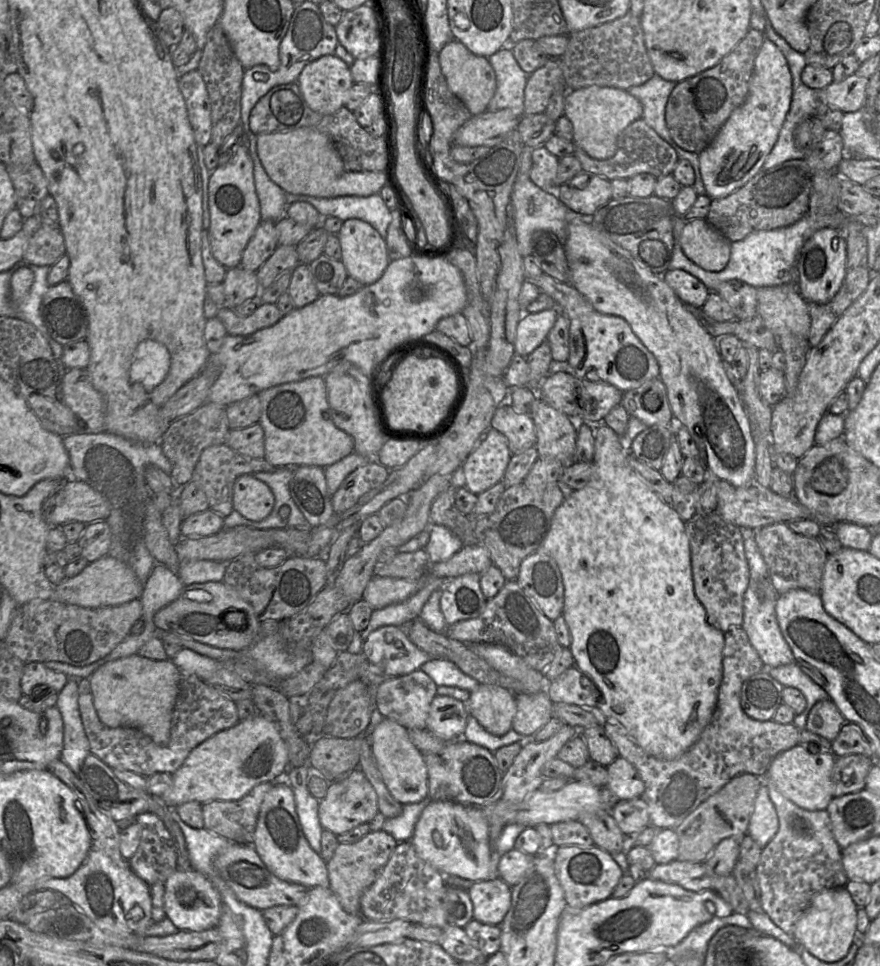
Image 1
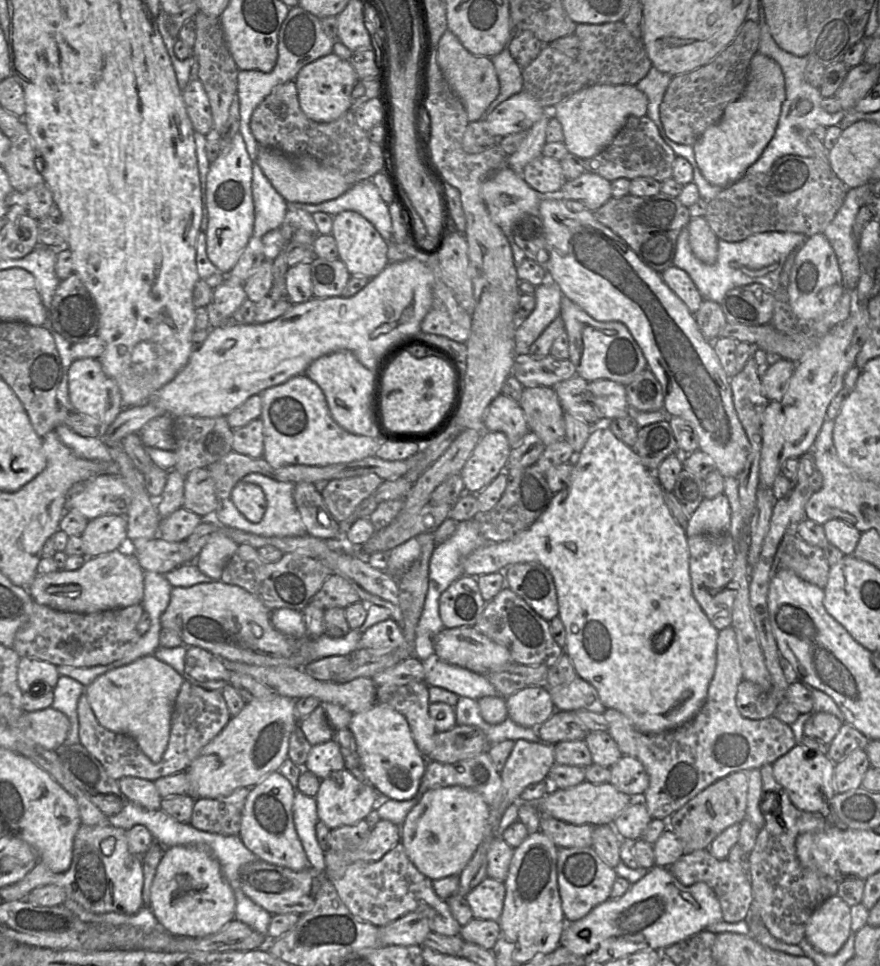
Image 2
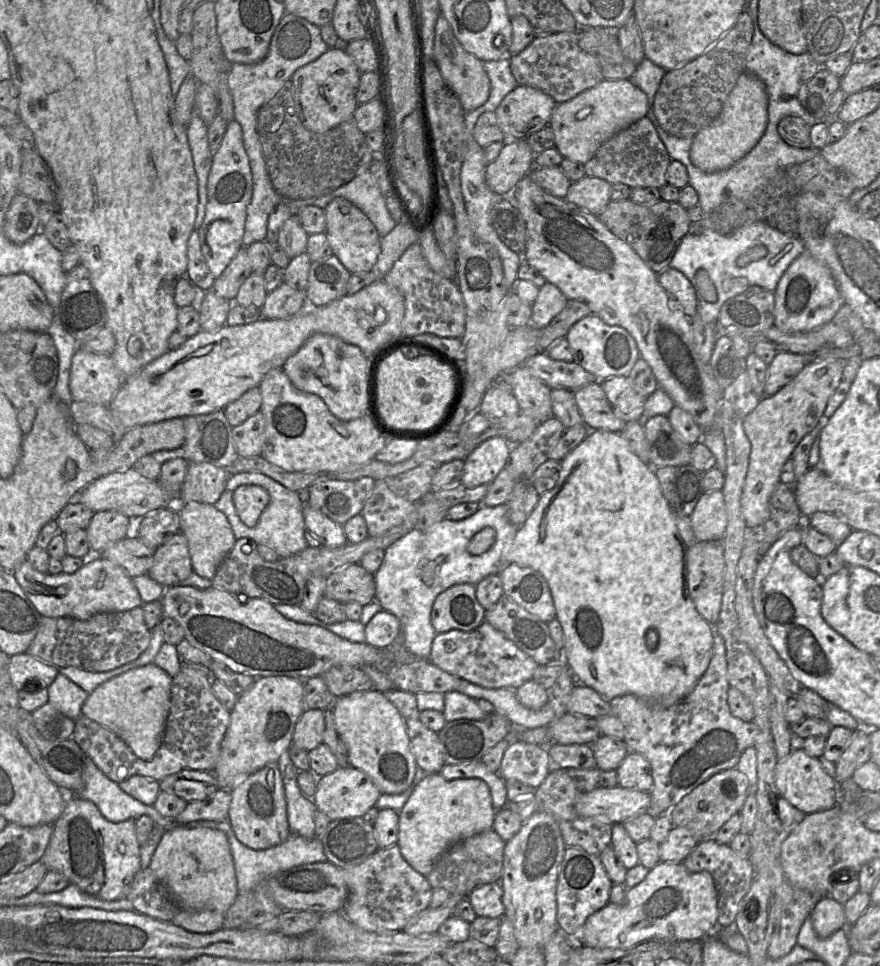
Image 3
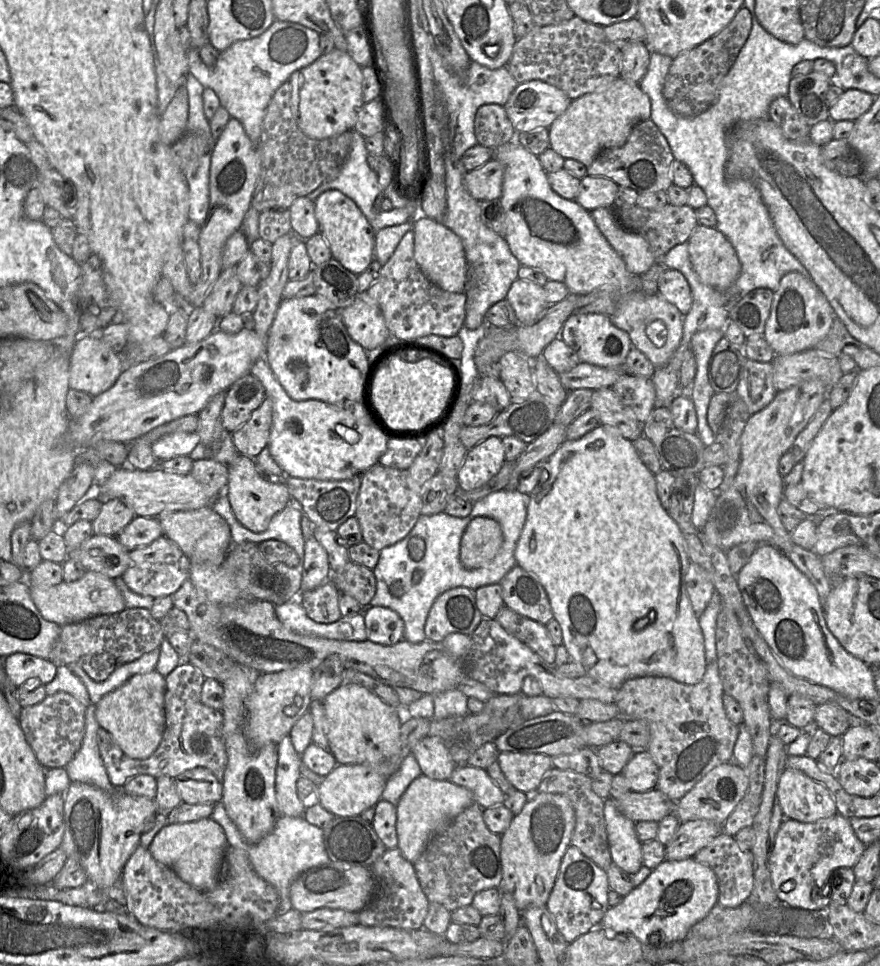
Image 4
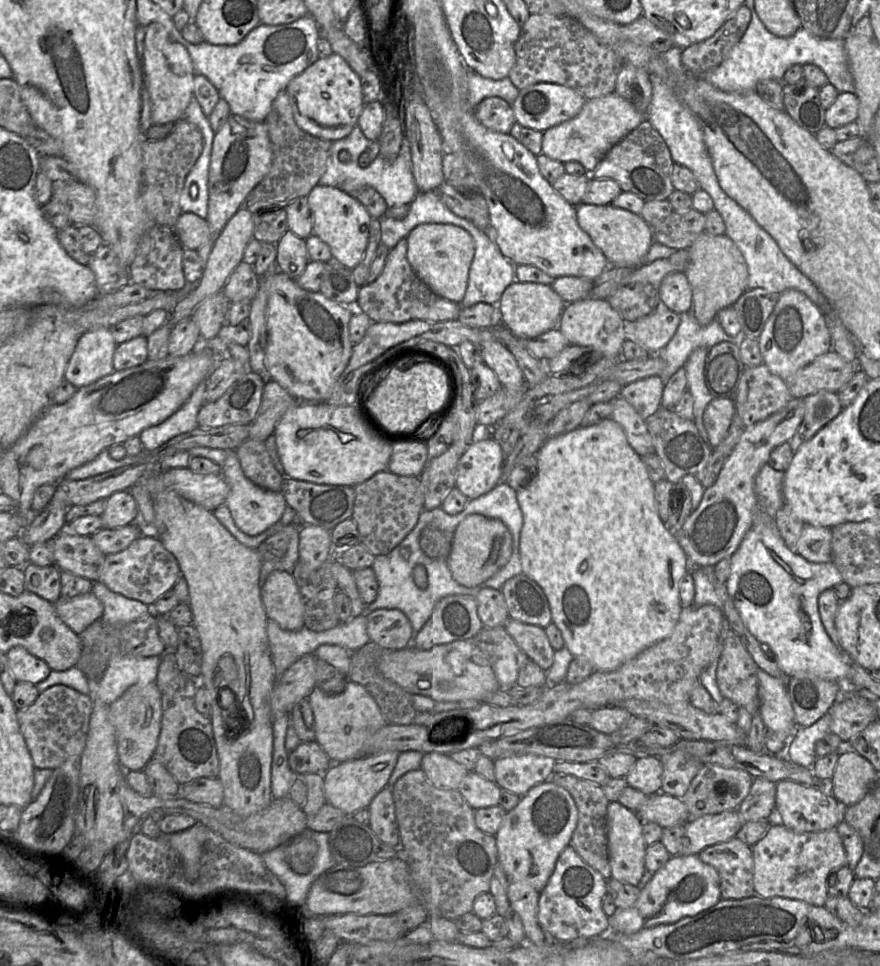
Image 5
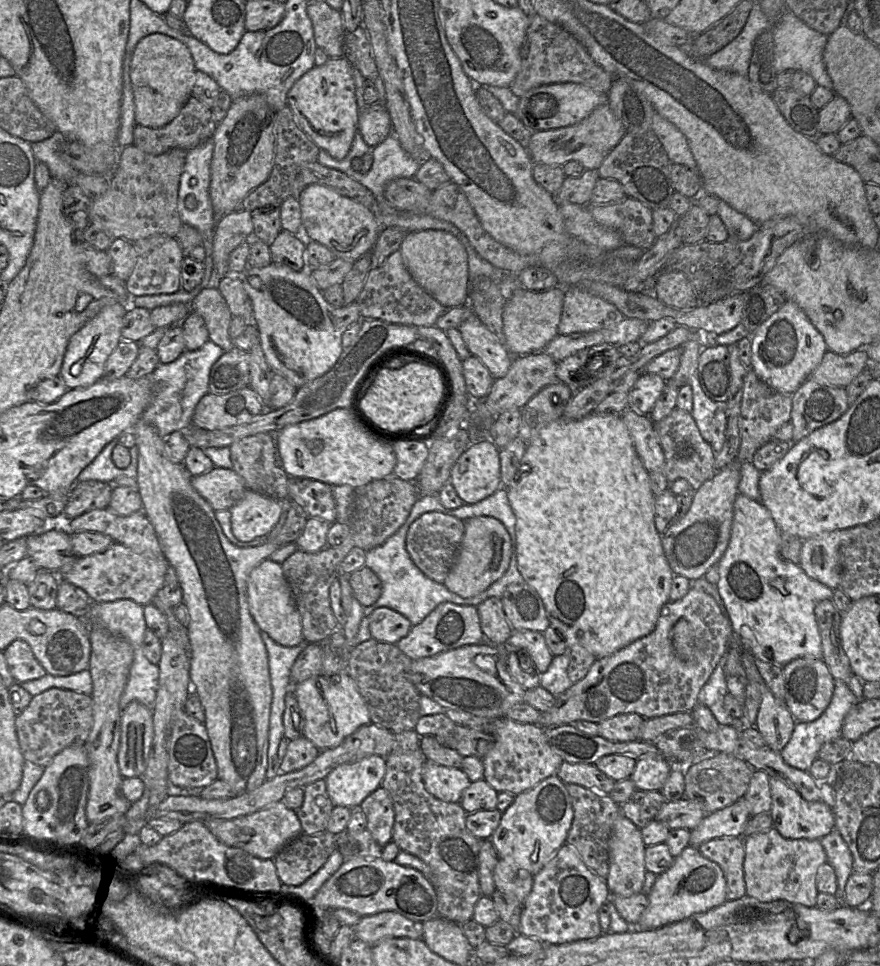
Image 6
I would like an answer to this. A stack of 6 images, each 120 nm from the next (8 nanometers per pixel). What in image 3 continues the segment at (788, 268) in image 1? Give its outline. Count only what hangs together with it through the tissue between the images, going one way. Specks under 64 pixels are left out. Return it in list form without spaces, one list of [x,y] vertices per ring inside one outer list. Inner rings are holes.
[[[756,221],[745,224],[729,235],[722,235],[711,229],[706,229],[701,233],[689,232],[678,245],[670,267],[681,271],[691,282],[697,297],[697,315],[705,322],[716,323],[723,304],[742,294],[749,287],[760,286],[769,291],[775,291],[784,272],[804,251],[804,244],[796,235],[781,232],[766,223]],[[757,245],[765,246],[767,255],[744,267],[739,267],[737,259]],[[699,269],[708,272],[716,288],[717,300],[715,302],[707,302],[701,295],[695,277]]]

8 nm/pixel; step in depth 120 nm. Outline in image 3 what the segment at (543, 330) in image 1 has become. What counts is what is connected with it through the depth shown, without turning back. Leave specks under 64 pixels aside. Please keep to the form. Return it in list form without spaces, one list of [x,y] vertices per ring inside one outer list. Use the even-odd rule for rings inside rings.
[[[546,282],[532,304],[529,326],[541,331],[565,307],[565,295],[553,284]]]

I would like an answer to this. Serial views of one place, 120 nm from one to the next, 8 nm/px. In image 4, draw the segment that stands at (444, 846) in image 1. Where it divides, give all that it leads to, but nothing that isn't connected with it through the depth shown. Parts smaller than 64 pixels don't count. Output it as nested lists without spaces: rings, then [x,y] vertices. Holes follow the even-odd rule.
[[[420,775],[409,784],[397,804],[396,832],[398,848],[409,862],[421,855],[434,833],[474,803],[472,793],[450,780],[434,780]]]

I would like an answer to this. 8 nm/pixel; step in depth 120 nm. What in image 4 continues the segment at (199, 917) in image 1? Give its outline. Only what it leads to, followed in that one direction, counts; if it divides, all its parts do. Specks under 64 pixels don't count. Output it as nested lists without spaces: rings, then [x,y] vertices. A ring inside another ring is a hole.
[[[211,818],[168,824],[156,834],[149,847],[155,860],[171,868],[184,882],[200,891],[211,891],[217,886],[227,849],[223,828]]]

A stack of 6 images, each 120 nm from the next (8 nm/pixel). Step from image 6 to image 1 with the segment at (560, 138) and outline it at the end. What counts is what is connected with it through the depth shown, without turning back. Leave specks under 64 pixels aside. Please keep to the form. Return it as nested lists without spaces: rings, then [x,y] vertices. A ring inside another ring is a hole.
[[[589,86],[568,90],[565,96],[564,116],[573,125],[573,143],[591,158],[604,160],[611,158],[617,149],[619,134],[632,122],[642,118],[643,106],[627,90]]]

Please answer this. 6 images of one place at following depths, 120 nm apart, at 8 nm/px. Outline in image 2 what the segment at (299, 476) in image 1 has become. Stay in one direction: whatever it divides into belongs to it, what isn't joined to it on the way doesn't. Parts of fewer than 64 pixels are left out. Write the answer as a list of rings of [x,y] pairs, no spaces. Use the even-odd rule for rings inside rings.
[[[295,484],[294,500],[309,535],[323,540],[342,540],[341,525],[327,508],[315,484]]]

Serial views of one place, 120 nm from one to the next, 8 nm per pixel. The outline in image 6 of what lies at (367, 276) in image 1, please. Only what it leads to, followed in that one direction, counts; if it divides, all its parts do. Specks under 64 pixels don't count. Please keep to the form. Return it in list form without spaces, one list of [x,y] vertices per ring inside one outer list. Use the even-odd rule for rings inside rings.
[[[320,184],[305,186],[297,199],[303,237],[326,246],[336,258],[352,263],[372,251],[382,226],[377,216],[363,205]]]

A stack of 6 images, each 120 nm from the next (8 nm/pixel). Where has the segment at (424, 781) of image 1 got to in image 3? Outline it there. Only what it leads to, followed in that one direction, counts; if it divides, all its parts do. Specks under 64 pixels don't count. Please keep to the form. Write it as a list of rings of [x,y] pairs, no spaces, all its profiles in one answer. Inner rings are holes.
[[[375,689],[356,691],[336,698],[330,709],[335,729],[347,747],[350,766],[367,774],[381,793],[400,794],[408,789],[418,766],[410,750],[404,721],[385,695]]]

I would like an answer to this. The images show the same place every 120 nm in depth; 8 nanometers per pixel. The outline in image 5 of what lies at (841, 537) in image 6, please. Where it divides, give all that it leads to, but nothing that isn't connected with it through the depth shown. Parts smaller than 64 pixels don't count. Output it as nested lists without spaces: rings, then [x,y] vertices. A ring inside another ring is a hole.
[[[805,524],[796,551],[812,563],[832,562],[832,529]]]

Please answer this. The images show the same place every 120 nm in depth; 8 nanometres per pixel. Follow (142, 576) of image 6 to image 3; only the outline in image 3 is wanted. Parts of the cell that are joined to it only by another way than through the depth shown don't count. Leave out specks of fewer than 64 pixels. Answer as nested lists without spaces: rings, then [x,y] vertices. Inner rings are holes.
[[[178,532],[156,548],[153,565],[146,575],[169,588],[180,585],[192,572],[187,538]]]

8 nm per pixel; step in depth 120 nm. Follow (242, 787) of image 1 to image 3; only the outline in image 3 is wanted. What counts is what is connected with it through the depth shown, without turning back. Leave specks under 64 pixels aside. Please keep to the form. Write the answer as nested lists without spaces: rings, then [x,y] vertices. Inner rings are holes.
[[[260,677],[255,679],[249,690],[238,696],[237,702],[230,712],[230,723],[221,744],[218,763],[213,772],[220,789],[232,790],[250,774],[268,763],[278,762],[282,752],[290,748],[296,723],[304,712],[303,687],[304,680],[294,677]]]

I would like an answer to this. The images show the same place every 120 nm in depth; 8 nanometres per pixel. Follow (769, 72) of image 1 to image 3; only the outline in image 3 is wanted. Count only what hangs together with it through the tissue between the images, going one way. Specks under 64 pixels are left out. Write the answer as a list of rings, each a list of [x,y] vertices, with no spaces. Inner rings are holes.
[[[744,71],[728,95],[719,115],[694,137],[690,158],[695,166],[707,173],[726,170],[747,155],[763,136],[768,123],[768,95],[765,84]]]

